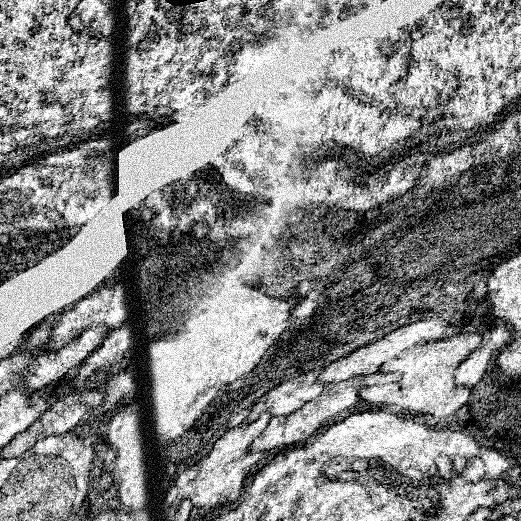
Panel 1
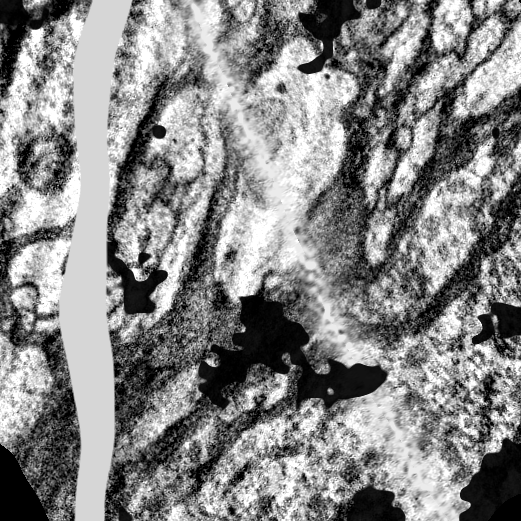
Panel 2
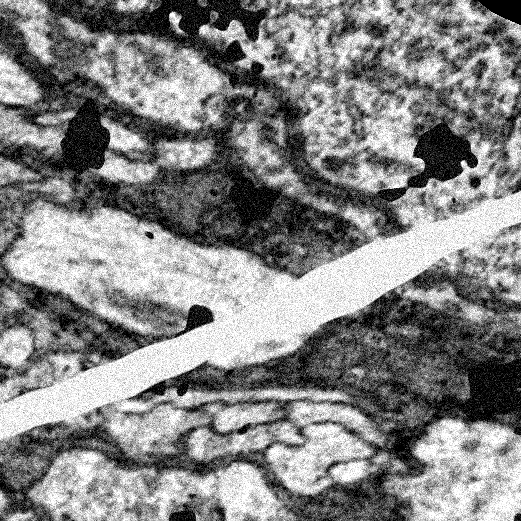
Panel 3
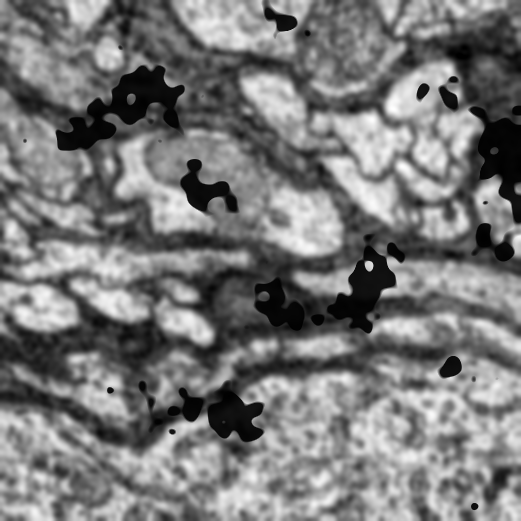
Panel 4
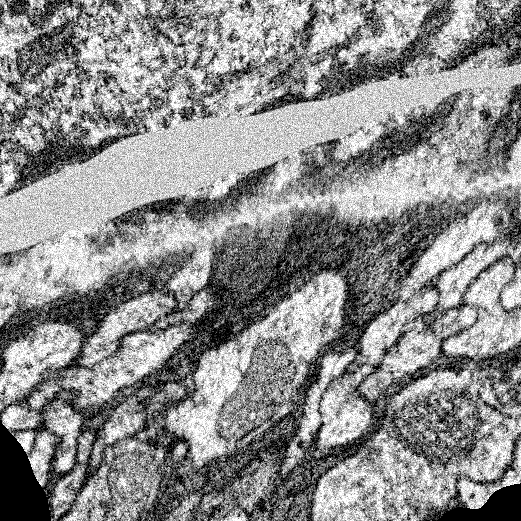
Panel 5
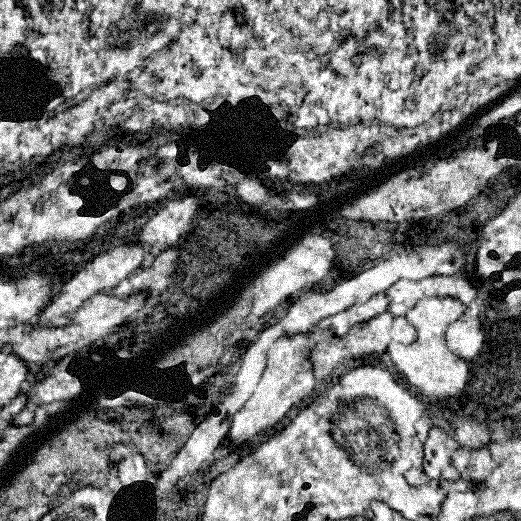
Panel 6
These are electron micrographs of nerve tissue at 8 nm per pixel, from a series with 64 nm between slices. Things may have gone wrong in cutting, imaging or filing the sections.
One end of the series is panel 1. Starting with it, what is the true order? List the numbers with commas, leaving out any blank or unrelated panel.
1, 3, 2, 6, 5, 4

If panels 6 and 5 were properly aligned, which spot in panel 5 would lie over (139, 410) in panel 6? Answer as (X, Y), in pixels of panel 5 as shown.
(225, 470)

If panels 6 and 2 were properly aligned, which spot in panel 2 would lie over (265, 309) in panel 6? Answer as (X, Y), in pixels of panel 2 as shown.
(233, 200)

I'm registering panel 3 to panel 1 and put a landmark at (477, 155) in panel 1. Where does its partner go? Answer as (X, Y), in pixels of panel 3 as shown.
(487, 317)

